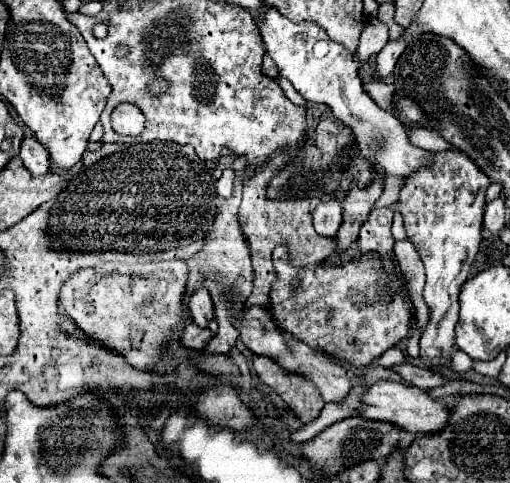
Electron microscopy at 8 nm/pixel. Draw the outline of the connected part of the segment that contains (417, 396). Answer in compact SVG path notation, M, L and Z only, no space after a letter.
M377 380L371 386L367 384L363 388L363 400L355 408L355 414L371 420L393 422L407 432L423 432L423 434L441 430L449 418L449 410L439 400L433 400L425 390L419 390L409 384L399 384L393 380Z

